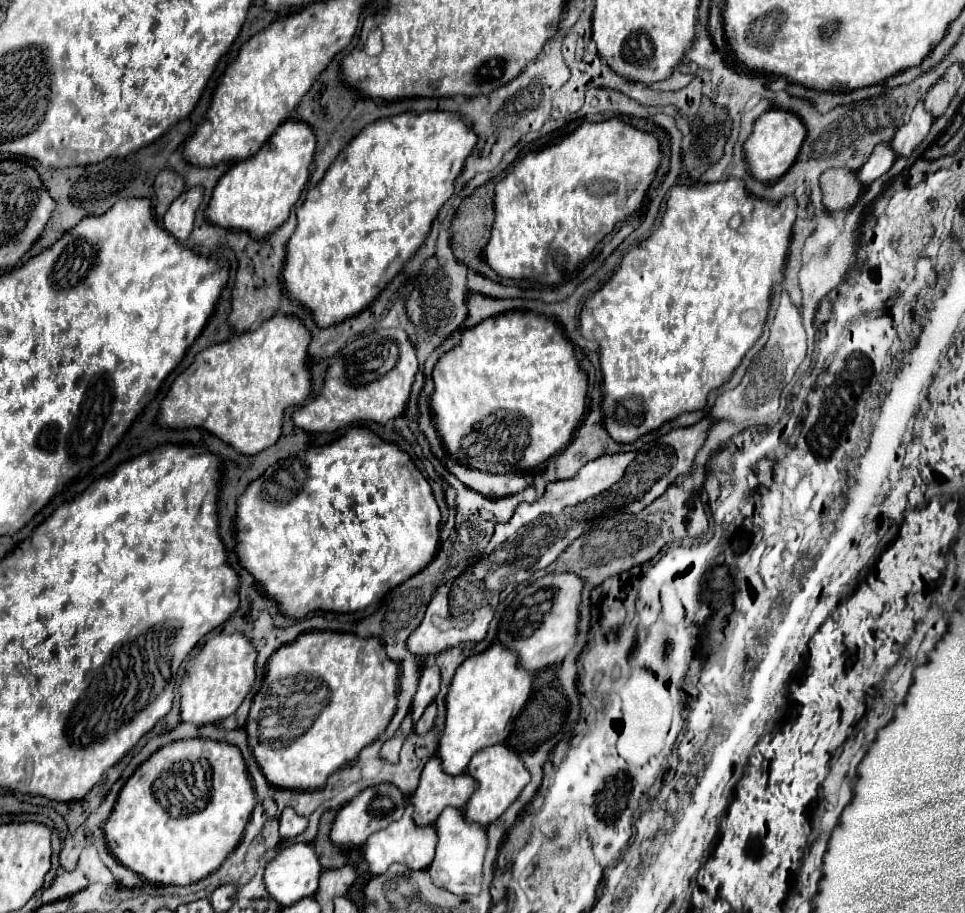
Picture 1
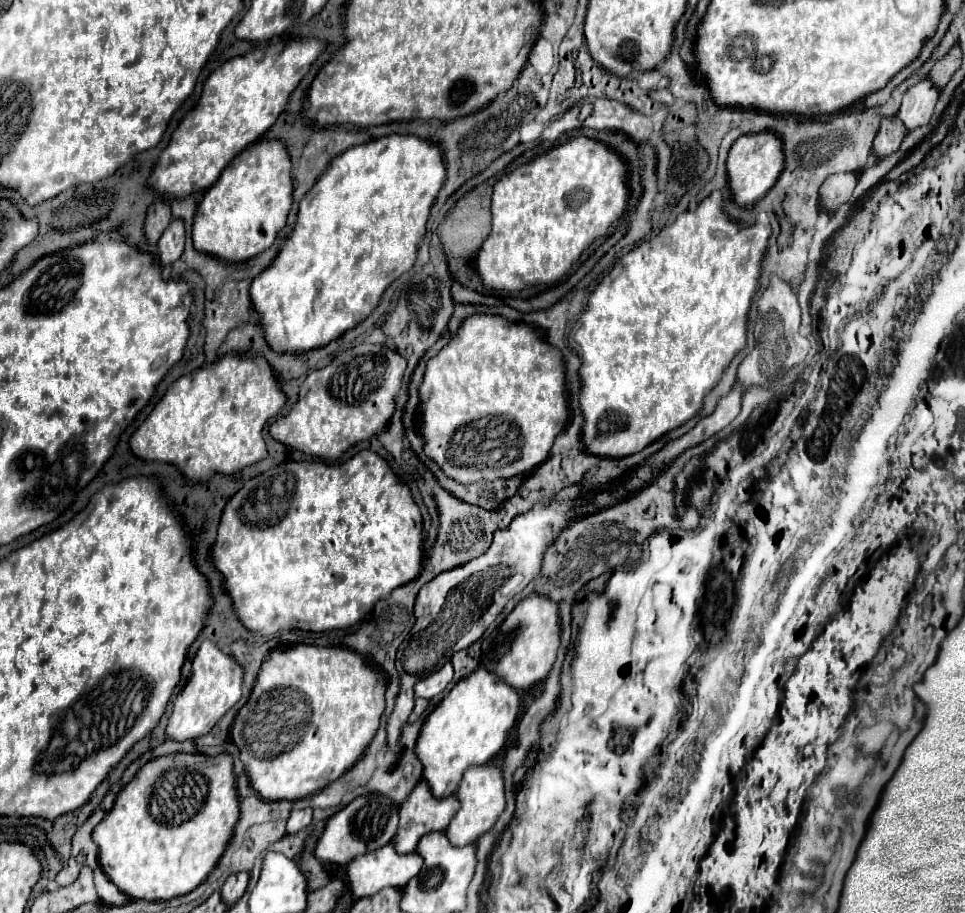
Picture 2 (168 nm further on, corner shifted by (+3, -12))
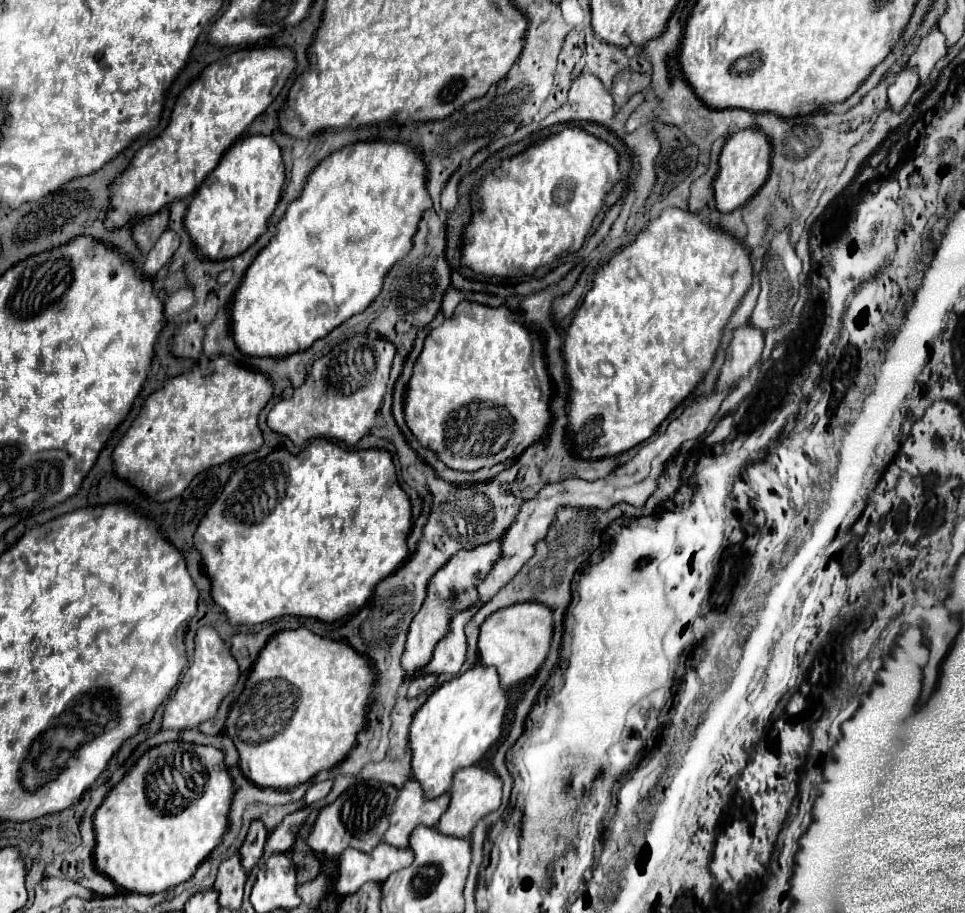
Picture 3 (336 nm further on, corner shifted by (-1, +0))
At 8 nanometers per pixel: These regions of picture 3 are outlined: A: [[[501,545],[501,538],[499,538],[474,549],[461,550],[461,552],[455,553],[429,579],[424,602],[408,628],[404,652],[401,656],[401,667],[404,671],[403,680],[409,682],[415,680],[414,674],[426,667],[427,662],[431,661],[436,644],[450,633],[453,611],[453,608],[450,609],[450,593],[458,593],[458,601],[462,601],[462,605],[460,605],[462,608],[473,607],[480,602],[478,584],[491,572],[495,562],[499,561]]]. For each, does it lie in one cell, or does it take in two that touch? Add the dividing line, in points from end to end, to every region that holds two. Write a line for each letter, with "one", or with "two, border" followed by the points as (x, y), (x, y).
A: one

